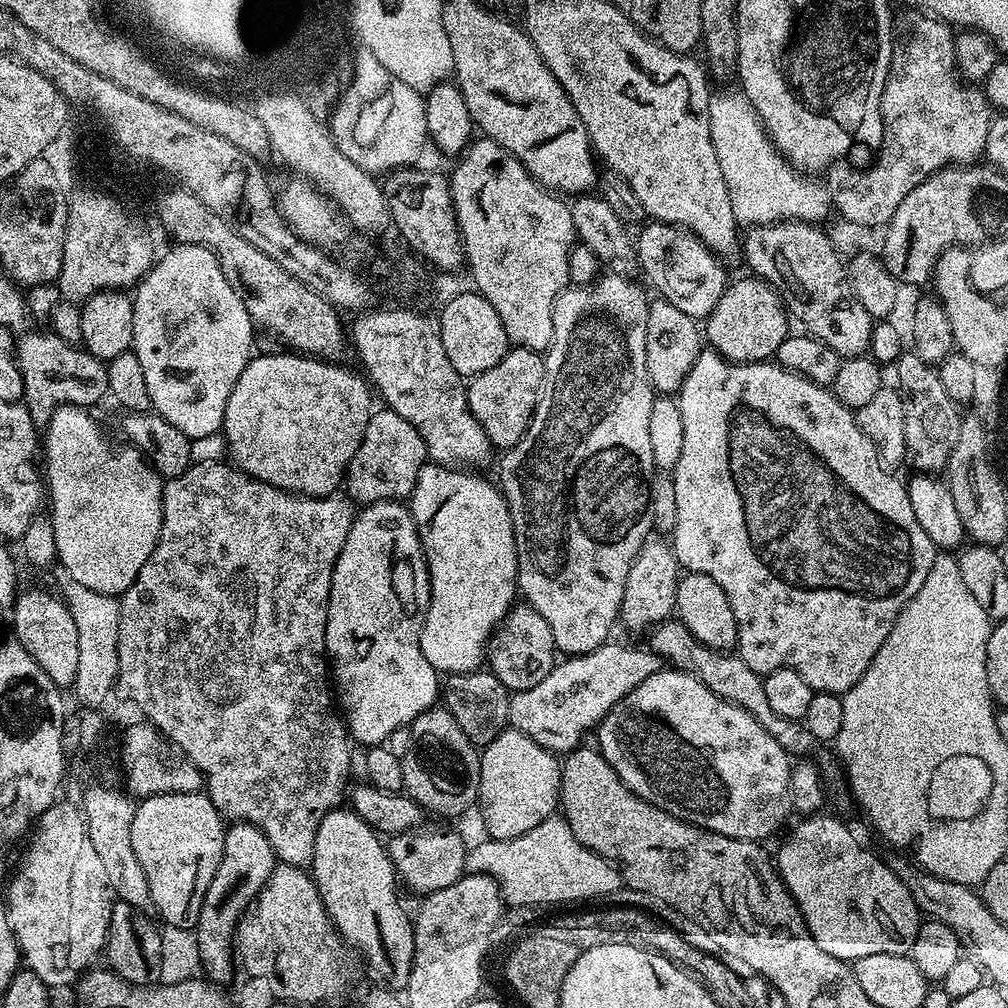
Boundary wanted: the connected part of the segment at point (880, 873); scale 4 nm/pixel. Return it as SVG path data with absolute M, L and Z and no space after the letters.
M817 814L799 822L776 853L777 872L784 880L803 914L808 932L820 950L839 960L854 962L871 954L907 955L917 936L920 913L905 884L894 875L887 861L881 860L857 840L840 820Z

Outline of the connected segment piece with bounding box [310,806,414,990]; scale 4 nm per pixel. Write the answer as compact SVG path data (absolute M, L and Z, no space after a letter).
M344 806L325 814L314 842L310 875L337 932L349 945L360 947L389 989L407 989L414 958L413 921L396 897L398 877L376 829Z

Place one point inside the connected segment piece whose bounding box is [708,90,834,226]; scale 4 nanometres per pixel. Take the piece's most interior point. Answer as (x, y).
(764, 188)

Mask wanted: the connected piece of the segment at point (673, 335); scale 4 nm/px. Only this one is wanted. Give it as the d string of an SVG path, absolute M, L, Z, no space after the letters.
M656 298L649 303L646 322L646 362L653 389L660 394L676 394L686 382L686 376L696 365L702 351L702 328L698 320L682 313L670 302Z

